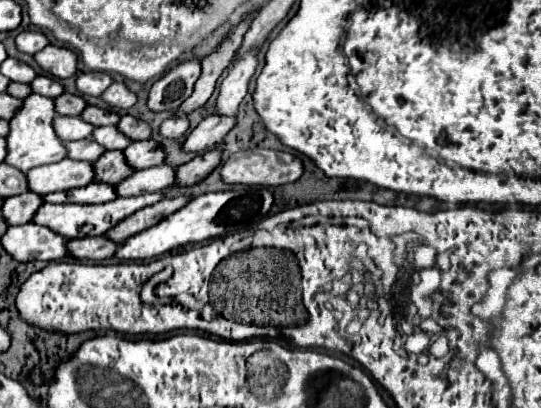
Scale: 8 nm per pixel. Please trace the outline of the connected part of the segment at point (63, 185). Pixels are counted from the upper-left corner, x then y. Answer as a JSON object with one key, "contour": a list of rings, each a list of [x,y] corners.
{"contour":[[[62,159],[62,163],[40,165],[26,171],[28,189],[38,195],[48,195],[54,191],[70,191],[84,187],[94,181],[92,163]]]}

